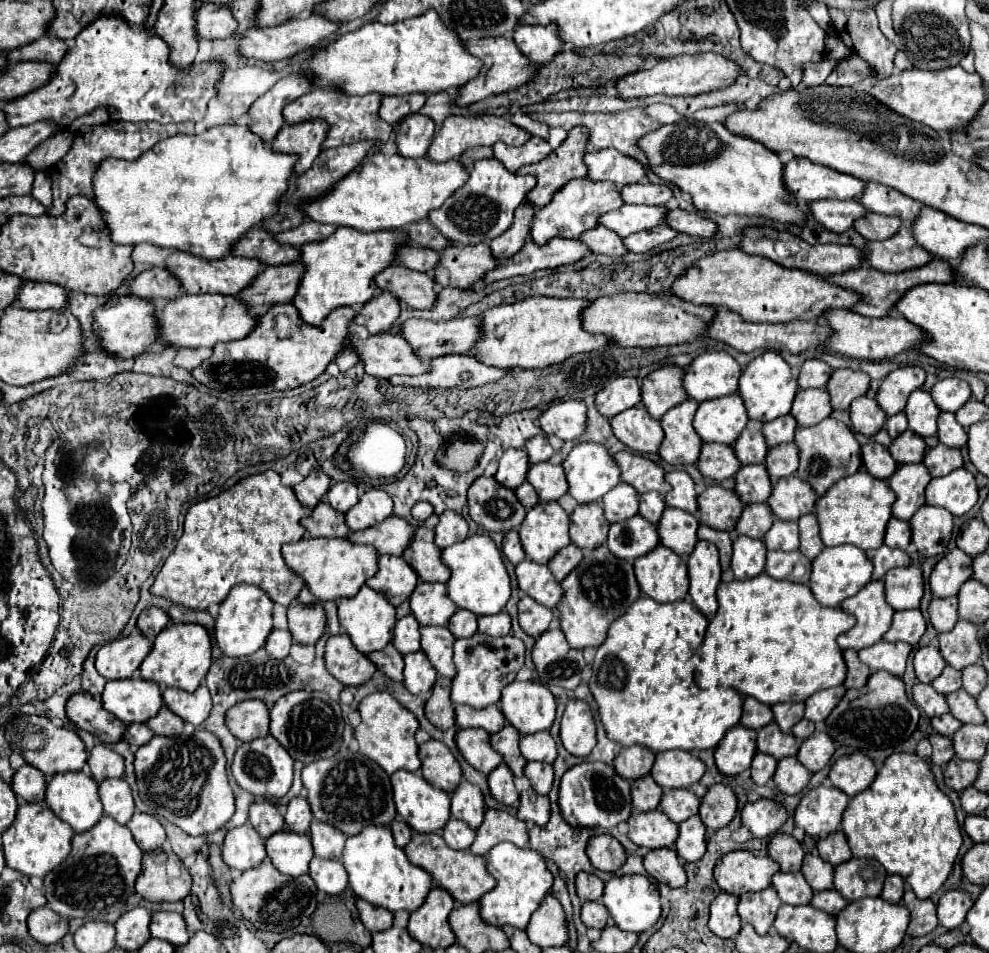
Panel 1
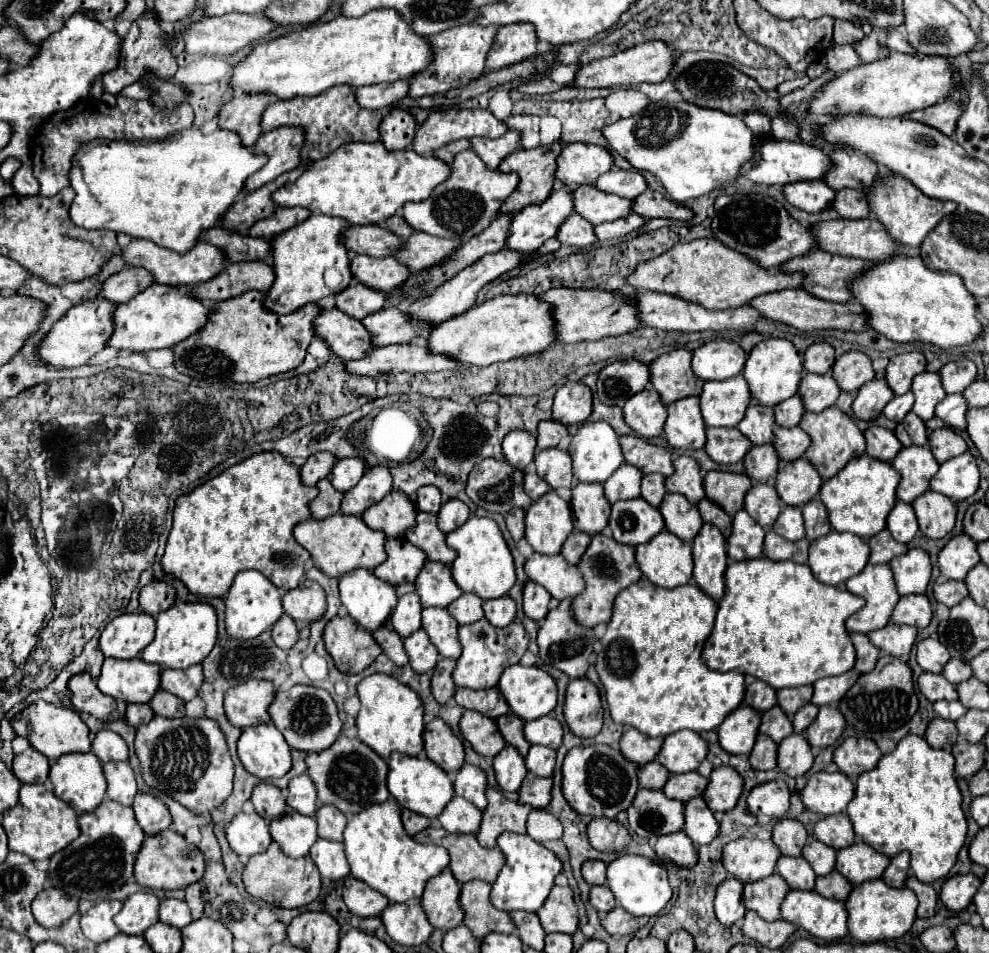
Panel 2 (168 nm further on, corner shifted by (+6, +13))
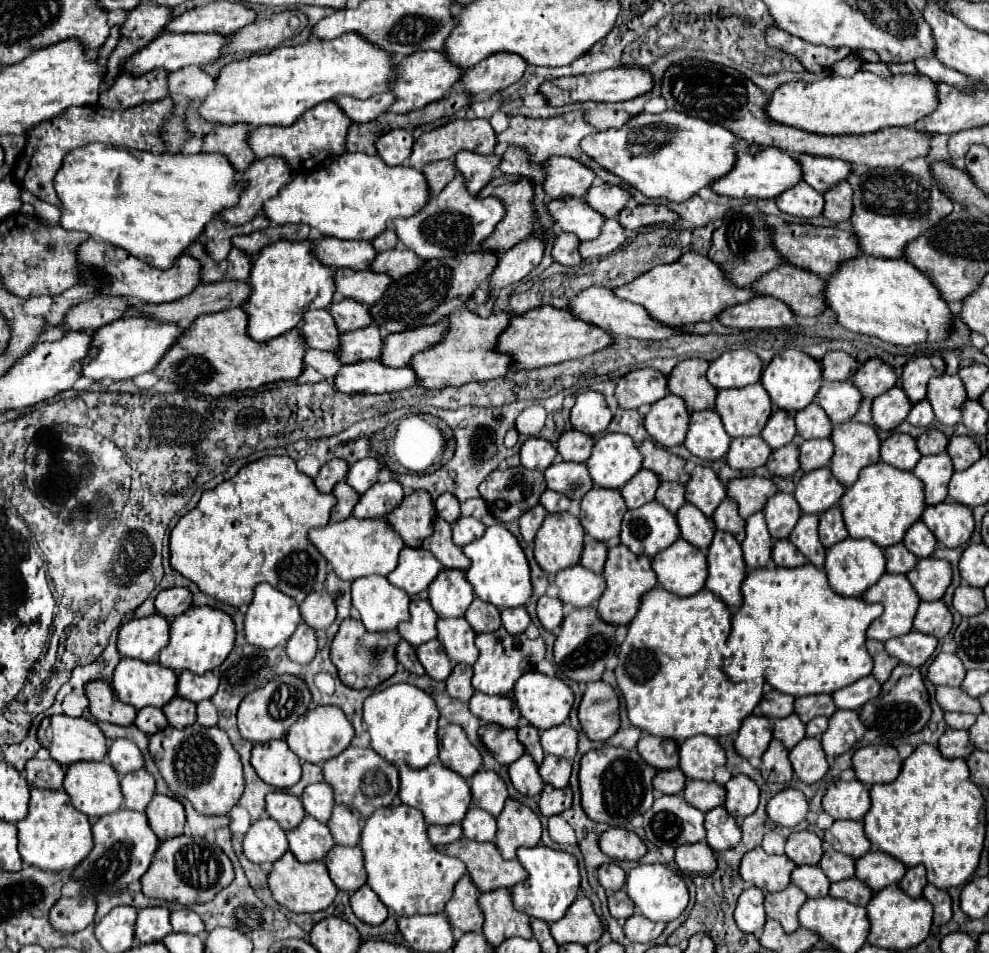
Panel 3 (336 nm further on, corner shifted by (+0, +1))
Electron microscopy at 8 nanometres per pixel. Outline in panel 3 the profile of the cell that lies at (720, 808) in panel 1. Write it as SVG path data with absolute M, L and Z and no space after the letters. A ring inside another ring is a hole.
M743 774L733 776L725 784L725 790L727 790L727 796L725 796L723 806L733 818L745 818L757 810L759 788L751 778L747 778Z

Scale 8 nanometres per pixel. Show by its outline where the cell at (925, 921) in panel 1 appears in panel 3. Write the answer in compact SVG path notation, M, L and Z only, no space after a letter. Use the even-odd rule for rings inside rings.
M927 884L923 888L923 898L933 904L933 924L941 926L951 920L951 898L947 892L941 892L939 888Z

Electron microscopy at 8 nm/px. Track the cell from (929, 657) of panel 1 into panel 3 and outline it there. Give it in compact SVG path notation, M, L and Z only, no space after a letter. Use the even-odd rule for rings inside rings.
M939 652L927 670L927 678L939 686L959 686L965 678L965 668L955 654Z

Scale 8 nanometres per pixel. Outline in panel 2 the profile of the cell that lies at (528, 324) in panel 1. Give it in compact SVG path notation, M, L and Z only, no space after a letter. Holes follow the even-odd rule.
M529 294L485 300L465 314L435 326L427 338L427 348L433 354L449 356L461 364L473 366L489 366L495 362L539 354L551 344L555 344L555 320L551 316L551 306Z

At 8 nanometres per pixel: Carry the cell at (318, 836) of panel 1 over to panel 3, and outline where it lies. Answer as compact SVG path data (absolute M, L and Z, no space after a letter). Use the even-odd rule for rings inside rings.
M335 806L333 814L327 822L331 836L335 840L335 844L339 846L355 846L359 842L361 836L361 826L359 826L359 818L357 812L345 808L345 806Z

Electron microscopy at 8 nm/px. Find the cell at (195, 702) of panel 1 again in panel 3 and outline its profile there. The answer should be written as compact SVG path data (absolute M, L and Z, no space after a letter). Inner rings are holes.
M181 672L177 680L177 696L191 700L191 702L201 702L211 698L217 692L219 678L213 672L207 672L203 676L191 674L191 672Z

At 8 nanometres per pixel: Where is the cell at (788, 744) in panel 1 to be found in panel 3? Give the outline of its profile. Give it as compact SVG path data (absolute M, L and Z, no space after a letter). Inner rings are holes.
M797 714L779 718L773 726L773 738L777 738L787 750L791 750L799 740L805 738L805 724L799 720Z

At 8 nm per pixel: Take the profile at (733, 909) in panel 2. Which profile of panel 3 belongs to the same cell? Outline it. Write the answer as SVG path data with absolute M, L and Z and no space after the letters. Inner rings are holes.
M745 888L737 900L737 908L733 912L737 928L741 932L757 932L765 924L765 910L763 910L763 892L759 888Z

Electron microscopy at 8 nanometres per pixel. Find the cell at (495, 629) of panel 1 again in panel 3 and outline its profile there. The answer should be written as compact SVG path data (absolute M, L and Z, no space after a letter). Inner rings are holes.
M523 606L503 608L501 610L501 622L503 622L503 628L509 634L523 634L525 628L531 624L531 618L529 618L529 614L527 614L527 610Z

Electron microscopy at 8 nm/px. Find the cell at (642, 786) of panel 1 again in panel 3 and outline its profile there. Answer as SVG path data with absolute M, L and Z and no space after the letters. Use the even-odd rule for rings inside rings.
M659 770L653 778L653 788L661 794L681 794L685 788L685 776L681 776L681 770Z

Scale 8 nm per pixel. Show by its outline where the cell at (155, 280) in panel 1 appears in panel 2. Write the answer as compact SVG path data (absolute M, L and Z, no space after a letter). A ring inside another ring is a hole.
M127 268L109 276L103 282L99 294L113 304L123 304L151 284L153 284L153 276L145 268Z

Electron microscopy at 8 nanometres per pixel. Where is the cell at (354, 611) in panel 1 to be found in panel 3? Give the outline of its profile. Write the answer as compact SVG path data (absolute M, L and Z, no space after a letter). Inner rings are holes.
M363 576L351 584L353 608L369 632L389 632L409 618L409 596L383 576Z

